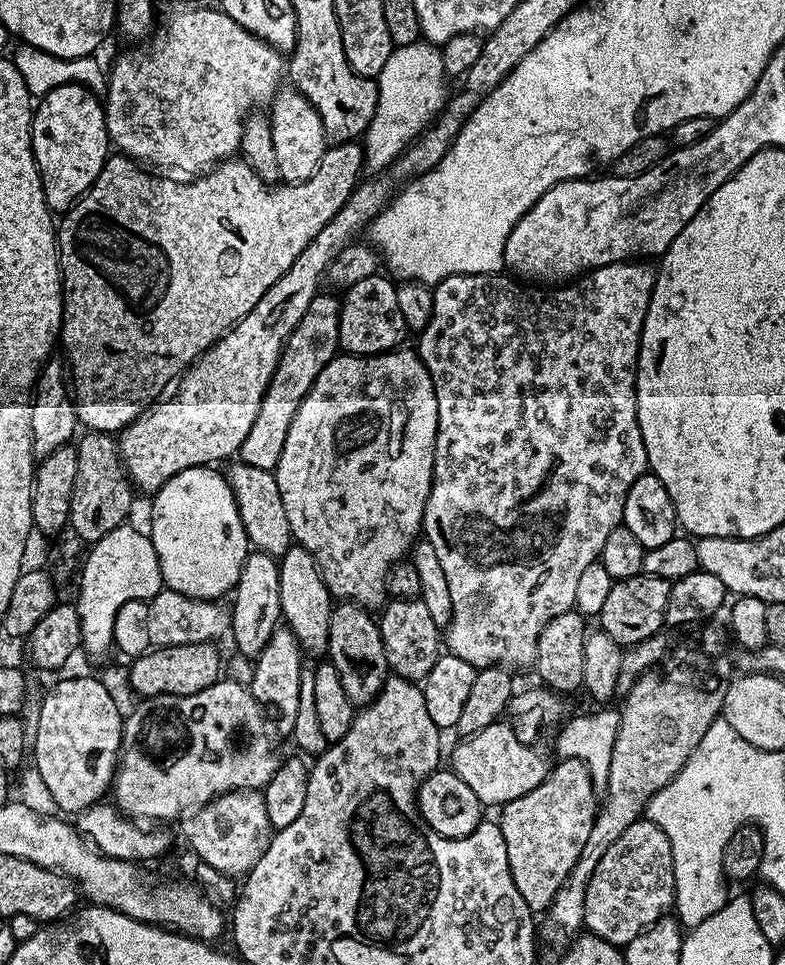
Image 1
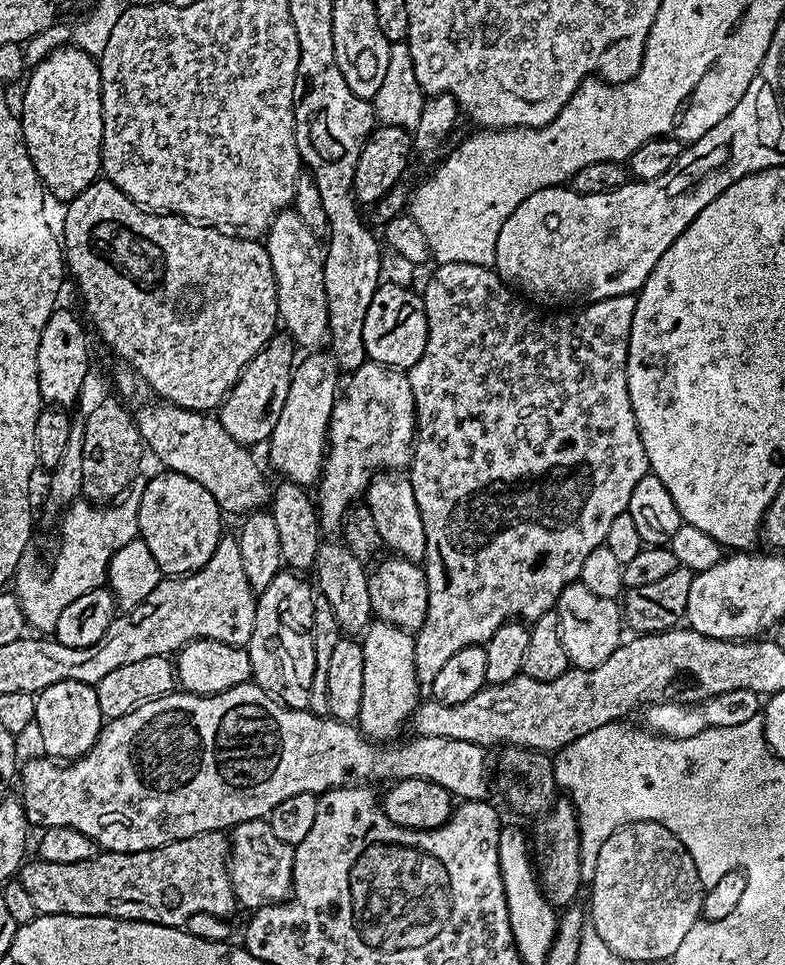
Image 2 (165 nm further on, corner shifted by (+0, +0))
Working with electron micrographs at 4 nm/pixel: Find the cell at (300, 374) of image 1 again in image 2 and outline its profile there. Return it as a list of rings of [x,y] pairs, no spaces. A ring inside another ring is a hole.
[[[316,350],[292,369],[290,394],[286,394],[286,406],[278,414],[278,426],[266,442],[268,460],[285,481],[301,486],[315,485],[326,467],[326,449],[329,447],[328,423],[336,404],[338,389],[342,384],[340,368],[344,374],[365,363],[364,350]]]

